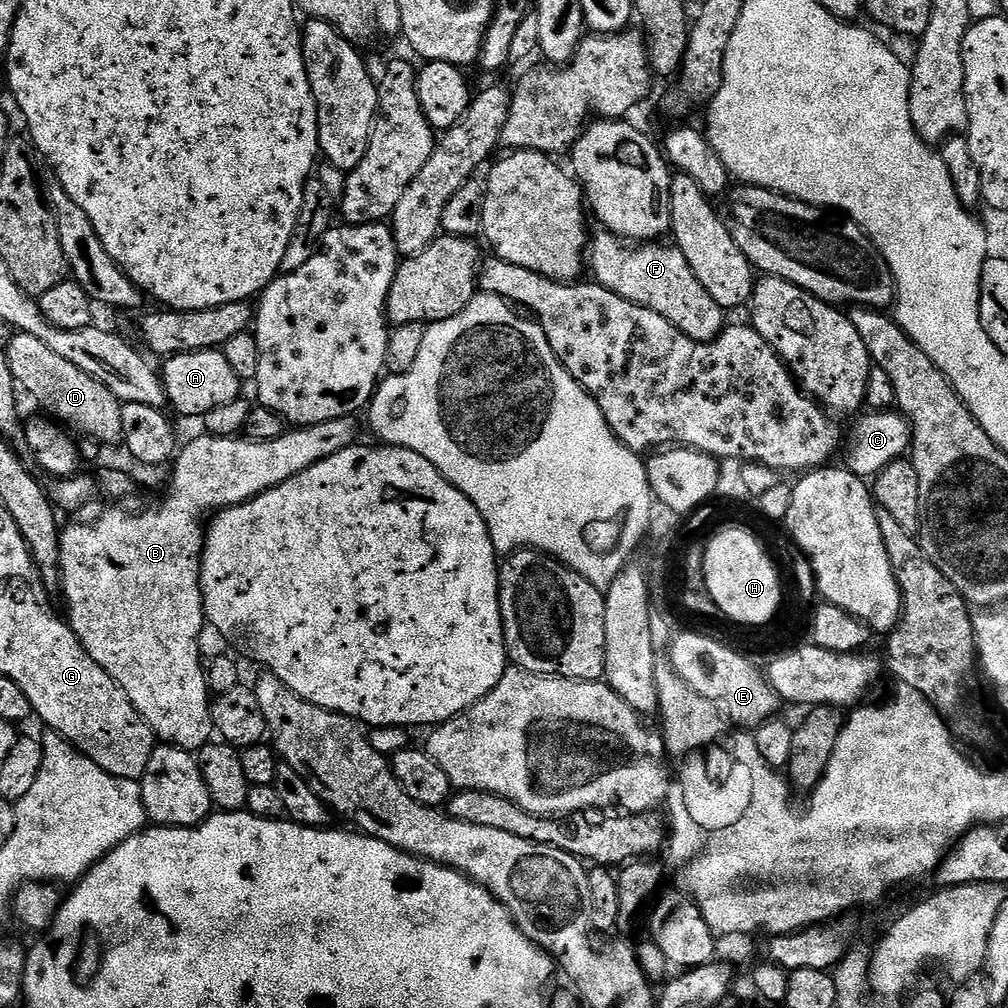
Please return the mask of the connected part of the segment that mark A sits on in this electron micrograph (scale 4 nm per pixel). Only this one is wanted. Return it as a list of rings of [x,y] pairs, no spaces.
[[[223,351],[187,352],[169,356],[163,361],[162,379],[168,395],[169,405],[177,408],[184,416],[203,418],[217,406],[226,406],[226,402],[241,399],[242,382],[234,372],[230,362],[226,362]]]

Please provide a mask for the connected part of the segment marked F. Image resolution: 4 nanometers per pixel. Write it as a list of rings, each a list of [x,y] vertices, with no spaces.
[[[600,230],[600,233],[593,235],[590,240],[590,272],[593,272],[595,283],[600,284],[606,290],[626,298],[643,308],[654,310],[654,314],[662,314],[682,334],[694,338],[698,342],[710,342],[717,340],[726,327],[726,309],[718,306],[714,298],[706,292],[706,286],[694,276],[694,270],[690,270],[690,262],[686,262],[686,254],[682,250],[668,242],[625,242],[614,233],[607,230]]]

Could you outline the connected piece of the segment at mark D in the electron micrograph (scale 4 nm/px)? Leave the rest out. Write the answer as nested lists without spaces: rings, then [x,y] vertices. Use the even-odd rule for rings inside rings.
[[[16,332],[13,337],[13,340],[7,341],[10,374],[13,375],[16,384],[23,391],[25,388],[45,408],[41,409],[49,417],[55,418],[61,425],[67,426],[77,433],[80,431],[81,437],[98,441],[101,446],[119,445],[123,441],[122,410],[124,404],[112,391],[106,386],[102,386],[102,382],[98,382],[98,378],[90,378],[90,374],[86,374],[86,370],[78,370],[78,366],[66,362],[66,358],[54,354],[54,350],[50,350],[50,346],[46,346],[46,342],[38,342],[38,338],[34,338],[34,334]]]

